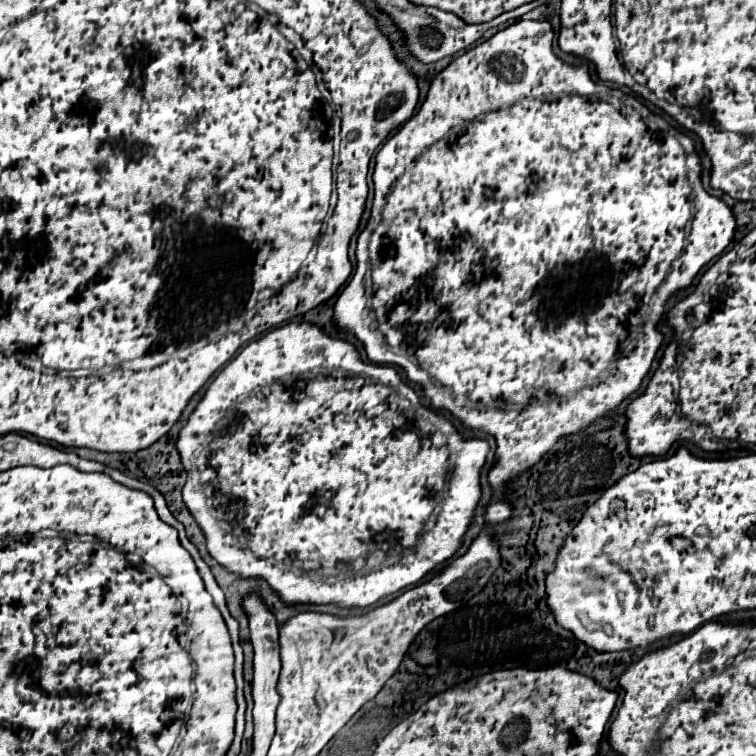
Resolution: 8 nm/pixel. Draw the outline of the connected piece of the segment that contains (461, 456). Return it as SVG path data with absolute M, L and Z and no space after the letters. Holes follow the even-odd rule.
M309 323L283 325L279 329L265 333L261 339L249 343L233 361L229 361L219 371L219 375L215 377L215 381L207 389L205 399L197 405L197 409L191 413L187 425L181 429L179 439L177 439L177 449L181 453L181 461L183 461L185 469L189 473L187 483L183 487L183 501L189 507L189 511L193 513L193 517L197 519L199 527L203 529L211 557L217 563L221 563L223 567L227 567L231 573L241 575L241 578L267 579L271 589L277 591L285 603L289 603L289 605L337 603L341 607L373 605L389 593L395 593L403 587L419 583L431 569L435 569L437 565L443 565L447 559L451 559L459 541L461 541L461 535L465 535L465 531L473 519L473 509L481 497L479 473L481 473L481 467L485 465L485 457L489 451L487 441L461 439L461 435L455 431L455 427L445 417L435 419L435 425L433 425L431 421L427 421L425 415L427 415L427 407L417 397L417 393L407 383L403 383L403 379L397 375L397 371L393 367L363 363L351 343L337 339L337 337L329 337L315 325L309 325ZM377 534L382 536L381 541L378 538L377 547L367 557L369 551L373 549L373 537ZM269 559L275 559L277 563L269 561ZM287 561L291 563L291 567L299 567L299 569L287 569L285 567ZM339 561L354 561L350 572L344 574L341 571L335 575L337 573L335 565ZM319 567L325 569L325 577L321 575Z

